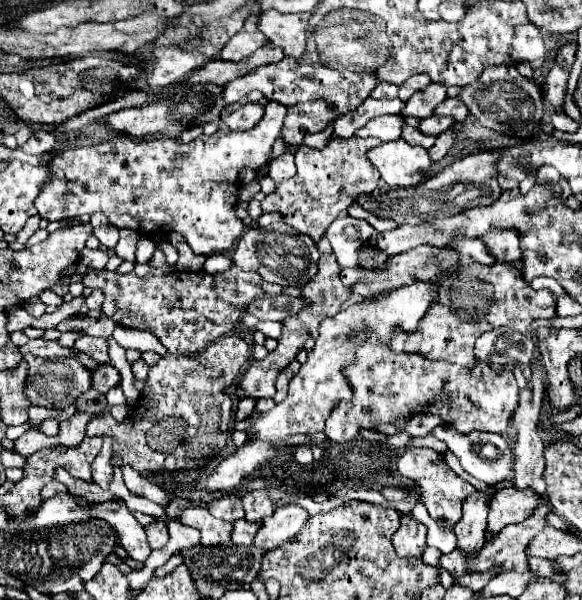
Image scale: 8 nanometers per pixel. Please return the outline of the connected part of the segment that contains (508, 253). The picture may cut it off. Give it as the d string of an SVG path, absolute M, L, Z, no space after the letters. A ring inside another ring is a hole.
M491 229L481 239L495 261L503 261L503 263L519 261L519 235L515 235L513 229L507 231Z

